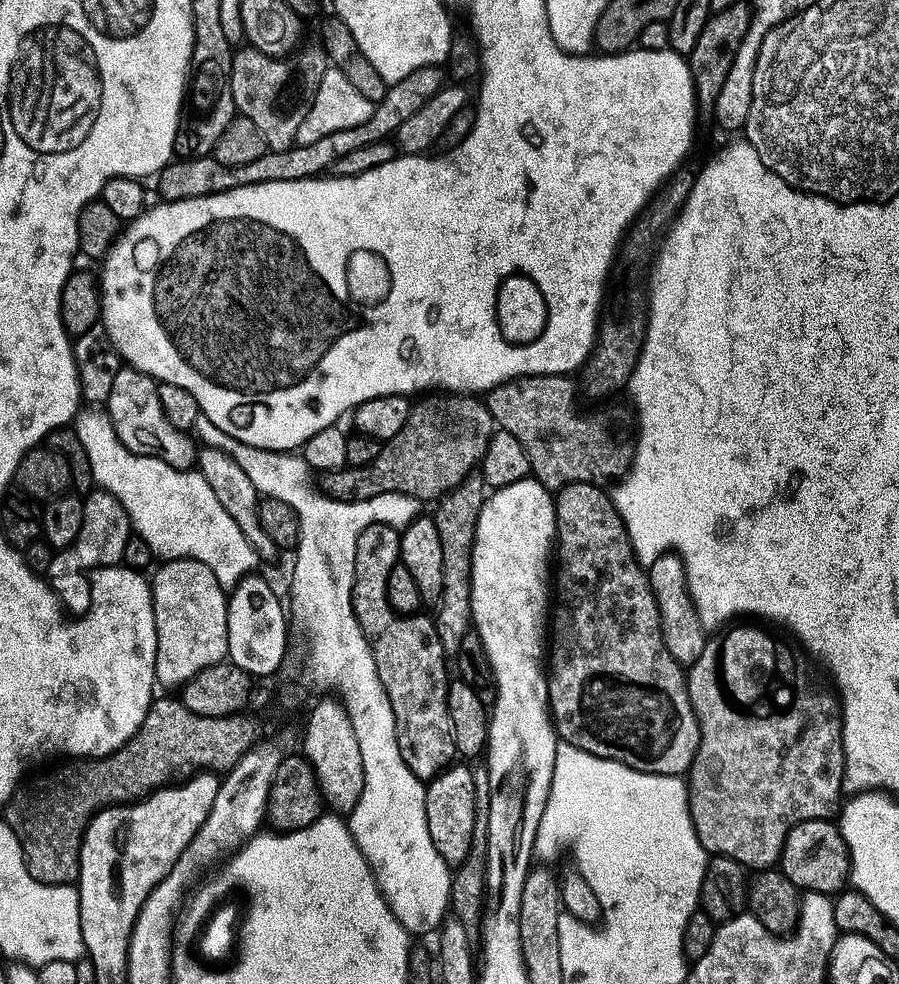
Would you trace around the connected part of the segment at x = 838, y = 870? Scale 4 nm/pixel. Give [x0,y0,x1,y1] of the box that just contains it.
[779,820,850,894]

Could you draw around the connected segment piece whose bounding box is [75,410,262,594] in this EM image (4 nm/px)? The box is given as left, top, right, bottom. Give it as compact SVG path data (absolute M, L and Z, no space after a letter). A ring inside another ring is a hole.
M81 411L75 428L80 435L79 447L83 448L90 462L93 485L124 507L132 519L135 535L139 539L141 536L149 550L161 556L161 561L202 562L202 566L214 570L214 578L218 578L229 594L259 569L256 567L261 567L255 546L246 538L238 522L226 514L226 506L218 502L214 490L210 490L210 484L199 471L179 472L155 455L139 456L139 451L122 443L112 421L103 411Z

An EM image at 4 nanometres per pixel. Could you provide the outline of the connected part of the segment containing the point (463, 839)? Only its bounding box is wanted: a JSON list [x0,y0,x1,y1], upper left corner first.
[426,766,477,868]

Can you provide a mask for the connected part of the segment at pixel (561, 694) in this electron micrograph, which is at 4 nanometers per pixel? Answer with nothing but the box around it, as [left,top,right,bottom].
[547,484,700,777]

